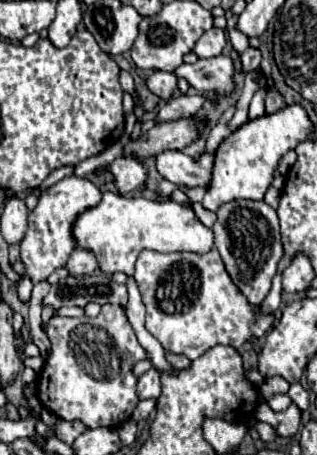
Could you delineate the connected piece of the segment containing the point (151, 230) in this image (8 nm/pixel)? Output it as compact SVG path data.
M106 191L100 205L84 211L74 223L74 239L80 249L90 249L96 253L100 269L104 273L122 271L128 277L134 275L134 261L140 251L156 249L164 253L190 251L190 253L208 253L214 249L214 231L200 223L190 205L180 205L172 199L158 201L146 197L124 197L120 193Z

